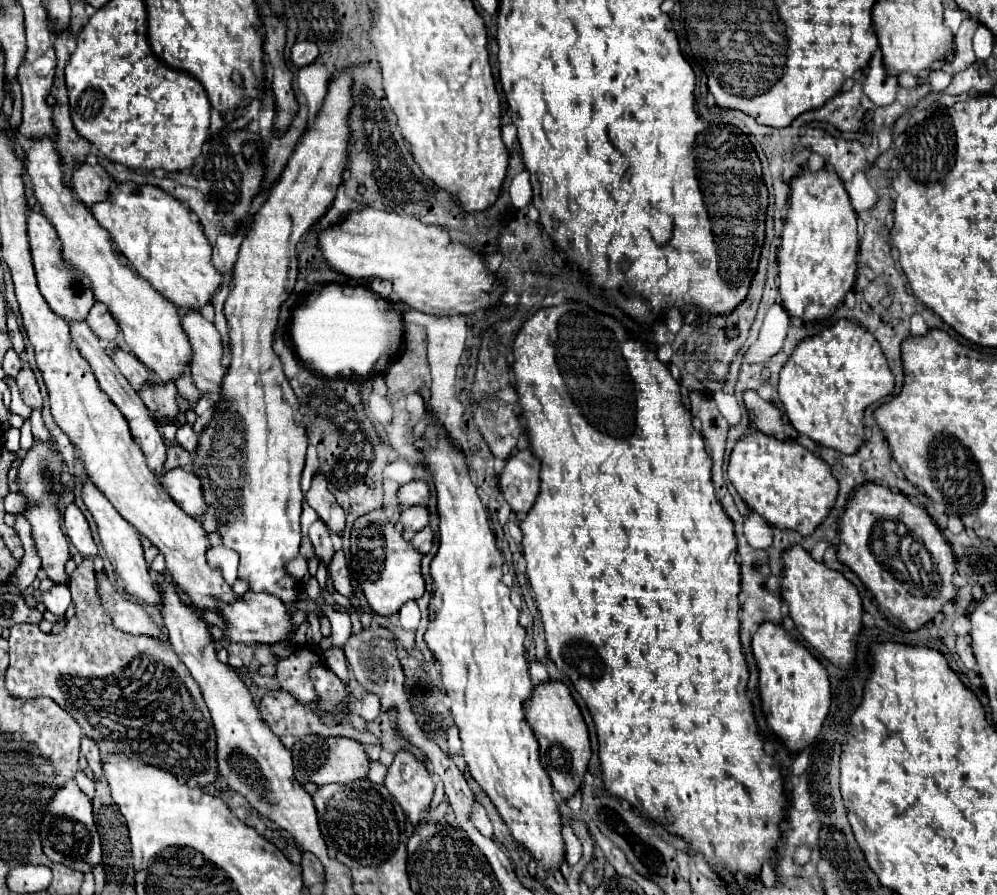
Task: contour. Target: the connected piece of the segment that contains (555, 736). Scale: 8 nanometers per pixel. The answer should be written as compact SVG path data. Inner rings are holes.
M548 682L536 686L532 698L526 702L526 718L540 742L542 768L548 772L552 786L556 788L560 798L570 800L582 788L582 778L590 762L590 740L580 708L574 702L568 686L562 682Z

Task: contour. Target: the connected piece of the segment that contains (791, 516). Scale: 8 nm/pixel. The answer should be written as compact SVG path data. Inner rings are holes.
M752 430L740 438L730 454L728 462L728 478L746 502L746 506L754 512L758 512L768 524L776 528L792 528L798 530L800 534L812 534L812 530L828 516L830 508L834 506L836 494L838 494L838 482L828 470L828 464L810 452L806 446L794 442L794 440L778 440L772 438L760 430Z

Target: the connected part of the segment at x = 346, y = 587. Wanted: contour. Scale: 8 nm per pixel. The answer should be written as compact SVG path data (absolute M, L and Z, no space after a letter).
M336 550L336 554L332 556L332 562L328 564L328 574L332 578L334 588L344 594L344 596L352 596L352 584L350 584L350 576L348 576L348 568L346 568L346 558L342 550Z

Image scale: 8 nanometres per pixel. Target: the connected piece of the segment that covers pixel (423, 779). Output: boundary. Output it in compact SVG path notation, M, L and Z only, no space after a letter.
M402 750L394 756L384 786L400 804L410 824L418 826L422 814L430 808L434 794L434 782L426 766L420 760L416 760L410 752Z

